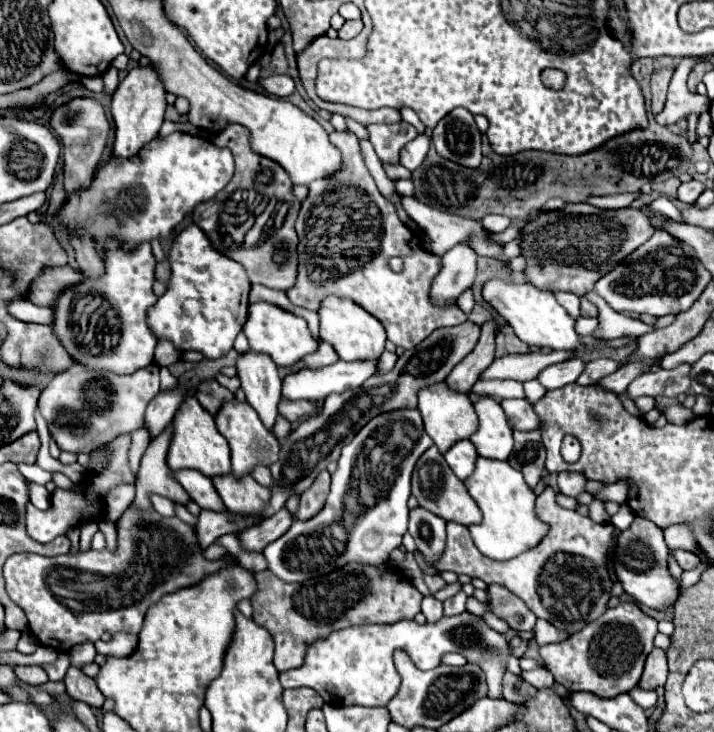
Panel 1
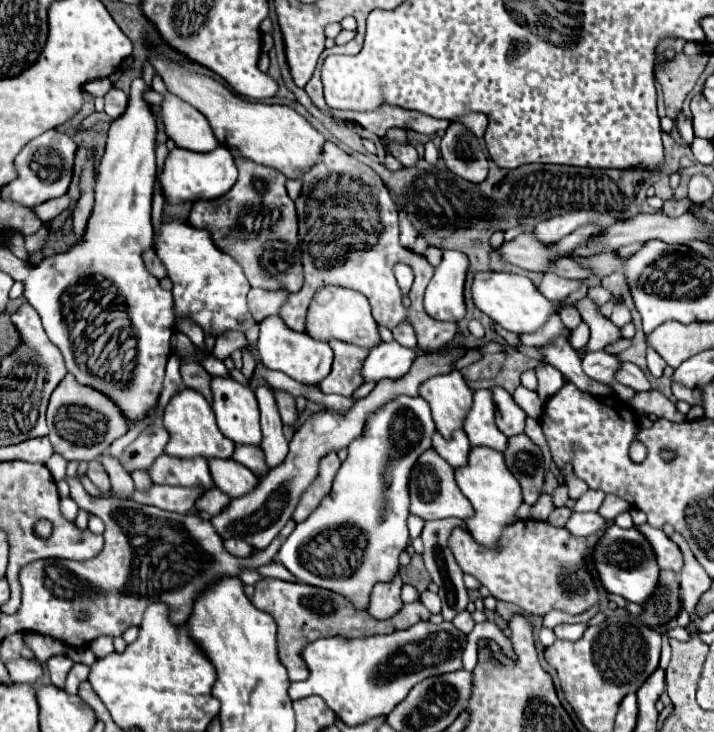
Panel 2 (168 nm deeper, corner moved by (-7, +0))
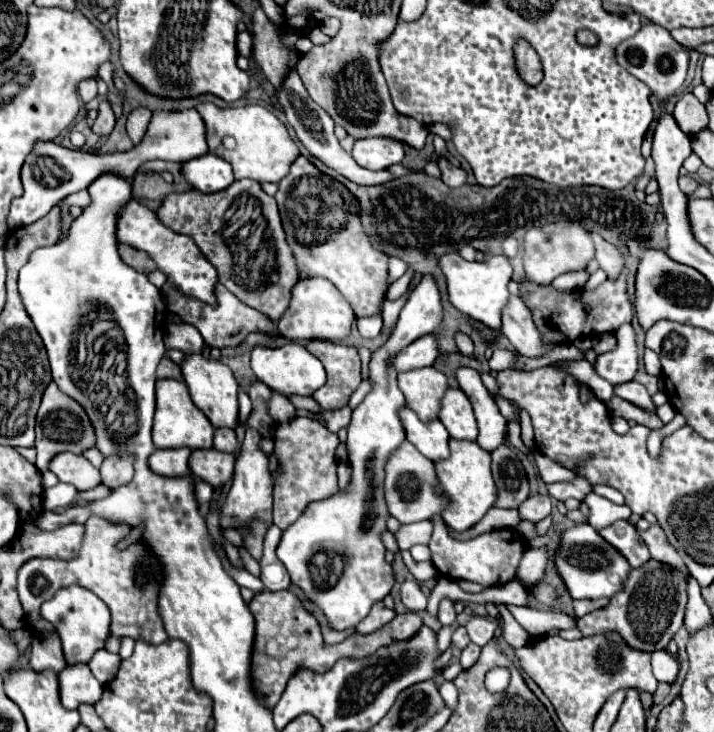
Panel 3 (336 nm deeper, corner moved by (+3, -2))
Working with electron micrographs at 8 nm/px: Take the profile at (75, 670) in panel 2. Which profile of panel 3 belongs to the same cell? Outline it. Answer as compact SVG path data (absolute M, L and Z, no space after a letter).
M73 665L59 673L59 693L65 709L77 709L83 703L95 705L101 699L103 685L87 665Z

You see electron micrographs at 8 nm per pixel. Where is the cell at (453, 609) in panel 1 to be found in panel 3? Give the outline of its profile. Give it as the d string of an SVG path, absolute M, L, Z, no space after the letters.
M457 627L455 633L453 633L453 645L455 645L459 651L463 651L469 643L471 643L471 641L469 641L469 635L467 635L465 627Z

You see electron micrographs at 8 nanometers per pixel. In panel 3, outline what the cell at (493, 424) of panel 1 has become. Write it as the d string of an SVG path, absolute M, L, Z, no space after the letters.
M449 387L441 399L439 419L447 427L449 435L455 439L477 439L477 421L473 407L461 389Z

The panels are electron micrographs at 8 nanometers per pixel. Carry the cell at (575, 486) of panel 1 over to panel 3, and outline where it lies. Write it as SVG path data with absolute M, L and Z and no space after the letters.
M533 495L529 499L525 499L517 511L519 511L519 517L523 521L531 521L531 523L537 523L541 519L545 519L549 513L551 513L551 497L549 495Z

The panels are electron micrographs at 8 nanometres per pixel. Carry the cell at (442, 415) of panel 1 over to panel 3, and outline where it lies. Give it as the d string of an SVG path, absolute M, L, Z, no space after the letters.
M435 367L413 369L399 373L399 389L405 395L407 407L411 407L421 421L437 419L441 397L447 391L447 377Z

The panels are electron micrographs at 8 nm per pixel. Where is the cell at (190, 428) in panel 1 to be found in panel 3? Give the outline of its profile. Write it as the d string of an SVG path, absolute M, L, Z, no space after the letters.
M159 379L155 385L155 423L153 423L153 443L157 449L177 449L177 447L189 447L189 449L209 449L213 447L213 425L211 421L199 411L189 393L187 385L183 381L173 379Z

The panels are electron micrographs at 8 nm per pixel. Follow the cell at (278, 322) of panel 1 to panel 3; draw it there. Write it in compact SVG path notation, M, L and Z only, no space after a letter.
M287 343L279 349L255 347L251 353L251 369L259 381L283 397L303 395L311 397L321 385L325 385L325 369L317 357L313 357L303 345Z

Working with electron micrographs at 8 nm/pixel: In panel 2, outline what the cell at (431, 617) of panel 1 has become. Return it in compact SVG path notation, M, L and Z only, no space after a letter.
M423 591L421 593L421 603L431 611L431 613L441 613L441 599L437 593L431 593L431 591Z

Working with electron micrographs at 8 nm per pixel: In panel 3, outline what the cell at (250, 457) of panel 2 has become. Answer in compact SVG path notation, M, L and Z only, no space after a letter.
M215 429L213 437L213 447L223 451L223 453L233 453L237 447L237 437L233 429Z

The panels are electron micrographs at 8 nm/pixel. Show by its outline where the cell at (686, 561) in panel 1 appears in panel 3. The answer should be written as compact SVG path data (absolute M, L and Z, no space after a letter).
M615 521L605 529L597 529L597 533L609 541L609 545L613 545L629 561L631 567L641 567L651 559L649 549L639 539L637 529L629 525L629 521Z

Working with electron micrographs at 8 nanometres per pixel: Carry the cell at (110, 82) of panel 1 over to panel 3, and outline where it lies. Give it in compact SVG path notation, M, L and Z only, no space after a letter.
M101 101L99 115L97 115L95 125L93 125L93 133L97 133L97 135L109 135L113 131L113 125L115 125L115 117L113 117L111 105L107 101Z

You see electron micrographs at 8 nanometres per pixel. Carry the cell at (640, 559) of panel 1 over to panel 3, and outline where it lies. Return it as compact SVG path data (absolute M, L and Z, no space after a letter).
M573 525L561 533L561 541L555 551L555 569L573 599L613 597L623 587L627 573L631 571L625 557L599 537L591 525Z

